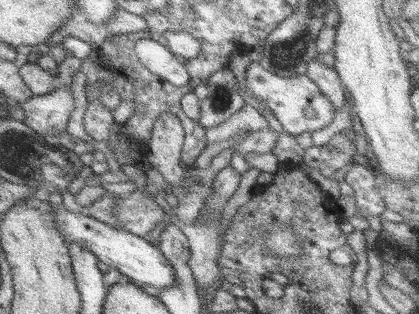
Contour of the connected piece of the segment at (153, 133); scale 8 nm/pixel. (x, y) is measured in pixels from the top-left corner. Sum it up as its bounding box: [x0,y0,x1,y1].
[144,113,185,186]

